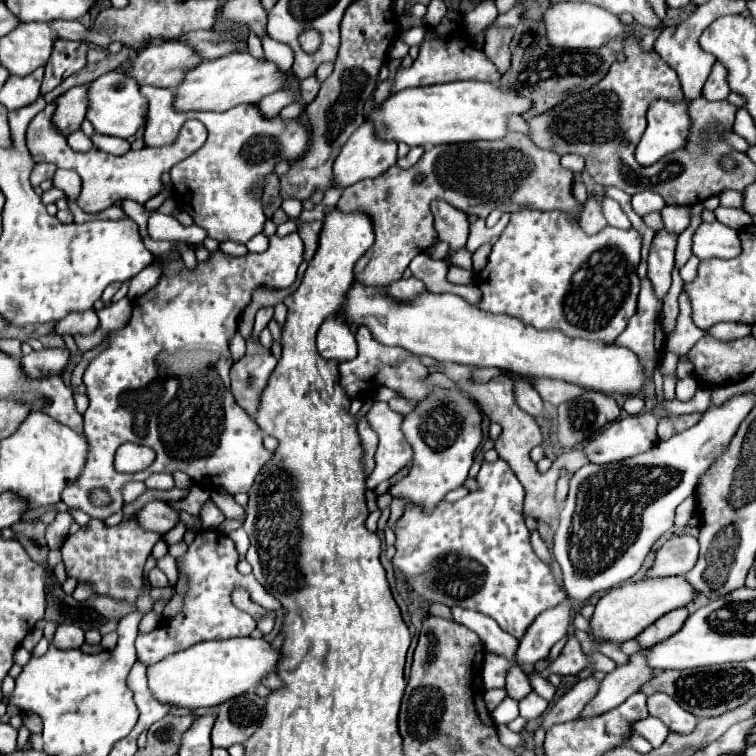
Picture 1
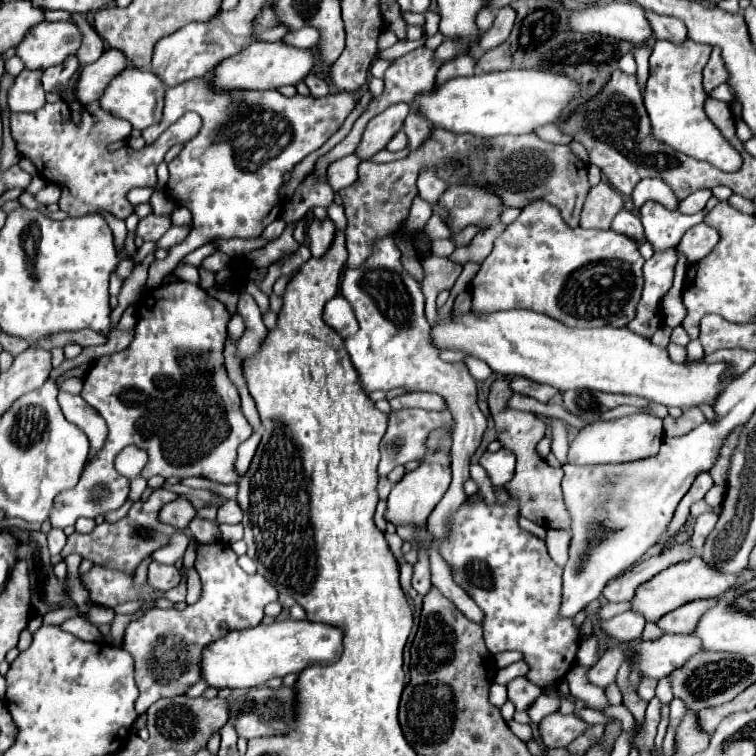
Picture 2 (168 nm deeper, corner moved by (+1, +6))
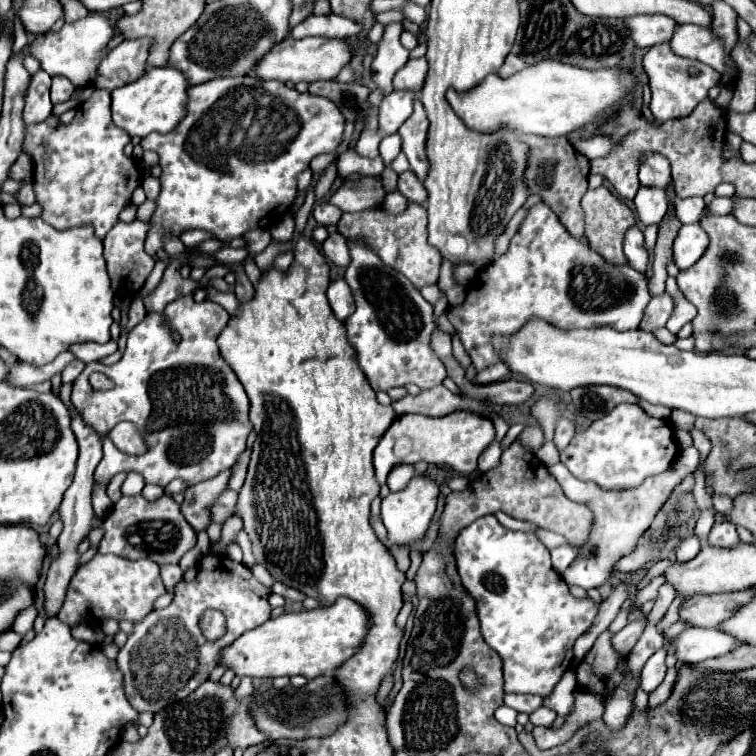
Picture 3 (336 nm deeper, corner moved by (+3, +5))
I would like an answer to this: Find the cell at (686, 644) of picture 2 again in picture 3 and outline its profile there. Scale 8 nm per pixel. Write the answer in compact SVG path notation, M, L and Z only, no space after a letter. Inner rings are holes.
M686 628L682 630L674 642L674 656L682 664L698 664L708 658L724 656L726 652L734 650L738 646L736 638L724 634L716 628Z

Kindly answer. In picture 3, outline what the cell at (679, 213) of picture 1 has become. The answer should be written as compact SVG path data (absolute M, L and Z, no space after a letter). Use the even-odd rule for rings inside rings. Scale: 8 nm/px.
M676 198L676 216L682 224L694 224L700 220L704 212L704 200L702 198Z

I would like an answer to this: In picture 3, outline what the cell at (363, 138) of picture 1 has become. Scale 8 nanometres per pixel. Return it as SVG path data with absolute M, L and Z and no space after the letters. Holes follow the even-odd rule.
M402 90L388 94L380 104L380 116L378 116L378 130L388 136L398 132L398 128L406 122L406 118L412 114L412 102L414 92Z

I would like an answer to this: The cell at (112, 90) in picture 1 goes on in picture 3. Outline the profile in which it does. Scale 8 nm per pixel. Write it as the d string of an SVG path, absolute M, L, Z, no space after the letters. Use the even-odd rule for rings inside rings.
M150 68L128 86L112 90L112 120L116 126L126 130L130 136L148 136L150 132L170 132L186 114L186 78L174 68Z

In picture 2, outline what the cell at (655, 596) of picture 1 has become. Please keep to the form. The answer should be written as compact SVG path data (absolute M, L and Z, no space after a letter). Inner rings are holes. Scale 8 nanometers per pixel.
M694 555L690 561L680 561L676 565L670 565L668 569L660 571L656 577L640 585L638 593L632 599L632 609L642 613L646 621L656 623L662 615L678 609L684 603L690 603L694 599L710 599L726 593L736 585L736 581L738 573L720 573L716 567L708 565L700 555Z

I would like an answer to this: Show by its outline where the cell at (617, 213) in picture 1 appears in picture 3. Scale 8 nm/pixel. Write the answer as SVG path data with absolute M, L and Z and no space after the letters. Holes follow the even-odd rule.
M630 226L624 234L624 254L632 268L646 272L648 266L648 254L644 250L644 236L638 226Z

